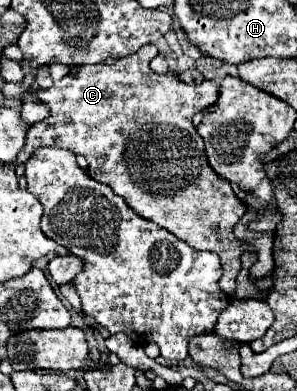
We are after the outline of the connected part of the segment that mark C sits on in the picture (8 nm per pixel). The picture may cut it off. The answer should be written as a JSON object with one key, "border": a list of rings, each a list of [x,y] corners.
{"border":[[[147,44],[147,46],[143,46],[141,50],[137,50],[135,54],[127,56],[127,58],[119,58],[119,60],[115,60],[113,64],[105,64],[105,66],[73,66],[71,72],[69,72],[65,78],[61,78],[59,82],[55,82],[51,88],[41,90],[41,102],[49,108],[49,116],[47,116],[45,120],[41,120],[41,122],[35,122],[35,124],[27,130],[27,140],[25,140],[25,146],[23,146],[21,154],[19,154],[19,162],[17,162],[17,164],[27,162],[29,156],[31,156],[37,148],[45,148],[45,146],[49,146],[49,148],[65,148],[65,150],[71,150],[73,154],[85,156],[87,162],[89,162],[89,176],[95,178],[97,182],[103,182],[103,184],[111,186],[111,188],[115,190],[115,194],[119,194],[139,216],[143,216],[143,218],[147,218],[147,220],[159,224],[161,228],[169,230],[171,234],[175,234],[179,240],[185,240],[185,242],[187,242],[191,248],[195,248],[195,250],[209,250],[209,252],[215,252],[215,254],[221,258],[221,266],[223,266],[223,276],[221,276],[221,280],[219,280],[219,286],[221,286],[221,290],[223,290],[225,294],[235,294],[235,278],[237,278],[237,272],[239,272],[239,268],[241,268],[239,256],[241,256],[245,250],[251,250],[251,246],[241,244],[241,242],[233,236],[233,226],[241,220],[241,216],[243,216],[243,212],[245,212],[245,204],[235,196],[231,184],[229,184],[225,178],[217,176],[217,174],[213,172],[213,168],[209,166],[207,154],[205,154],[203,138],[197,134],[197,130],[195,130],[195,126],[193,126],[193,122],[191,122],[191,118],[193,118],[197,112],[201,112],[201,110],[205,110],[207,106],[211,106],[211,104],[217,102],[217,94],[219,94],[219,92],[217,92],[217,84],[213,84],[213,82],[209,82],[209,80],[203,80],[201,84],[185,84],[185,82],[179,80],[179,76],[173,74],[173,72],[157,74],[157,72],[153,72],[153,70],[149,68],[149,62],[151,62],[155,56],[157,56],[157,48],[155,48],[153,44]]]}

